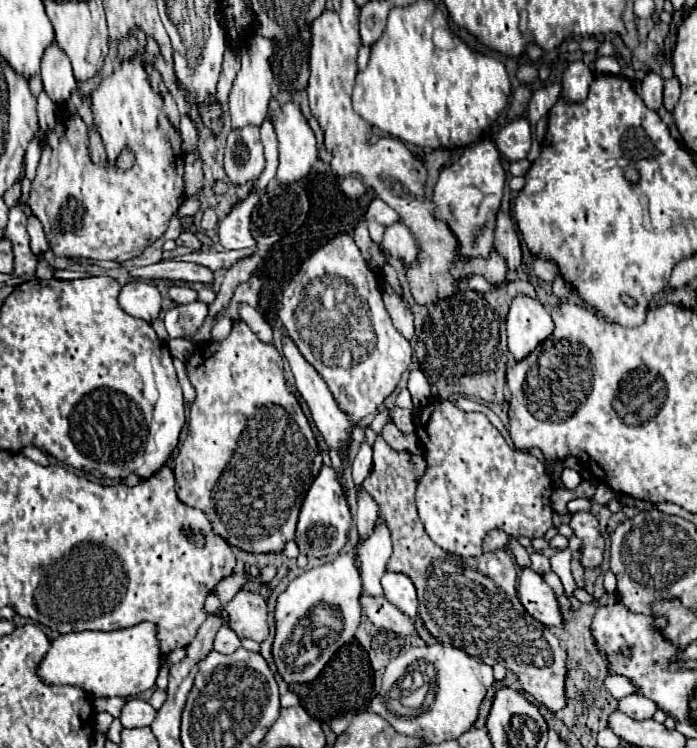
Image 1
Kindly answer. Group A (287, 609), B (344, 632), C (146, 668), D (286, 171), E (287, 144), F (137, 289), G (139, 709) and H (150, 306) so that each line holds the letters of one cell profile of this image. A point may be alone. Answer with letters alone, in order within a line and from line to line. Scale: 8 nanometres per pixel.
A B
C
D E
F H
G

